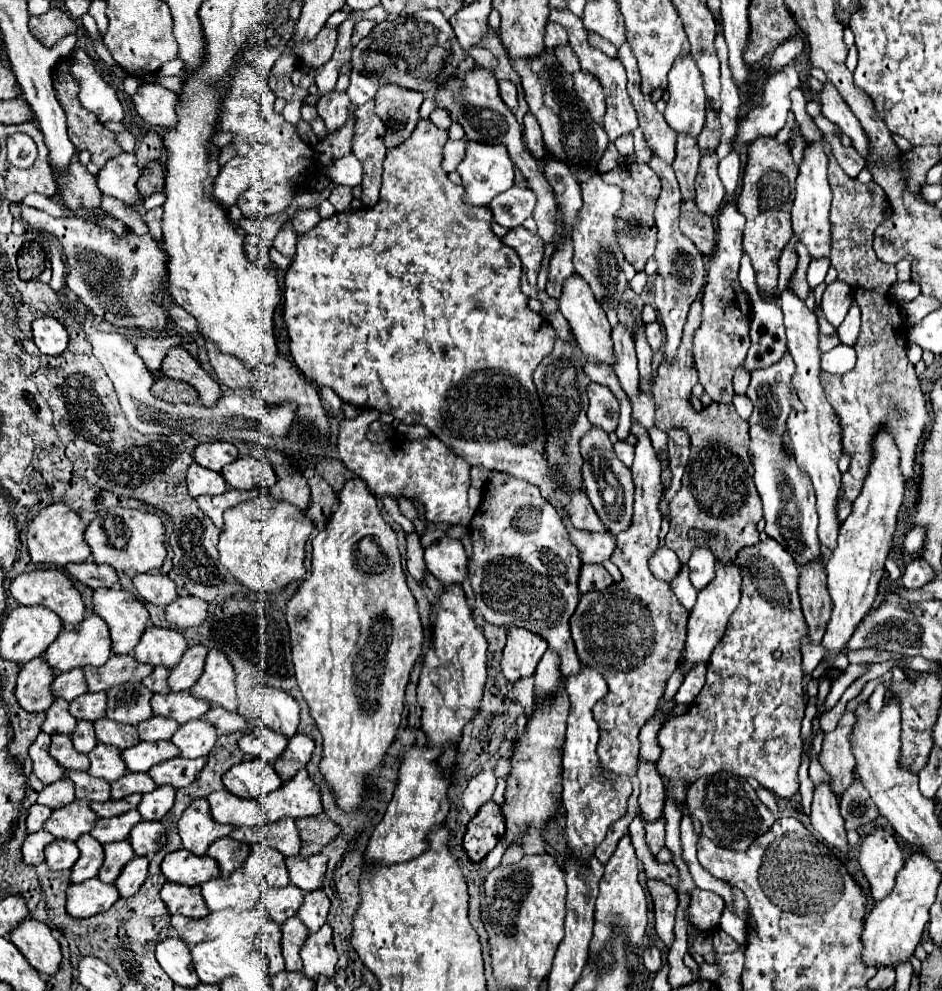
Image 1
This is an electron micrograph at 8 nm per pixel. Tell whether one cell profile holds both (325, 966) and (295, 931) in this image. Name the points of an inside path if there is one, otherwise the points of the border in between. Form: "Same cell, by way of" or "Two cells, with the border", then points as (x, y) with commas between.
Two cells, with the border (302, 972), (303, 960), (301, 959), (300, 952), (303, 948), (303, 945), (305, 944), (305, 941), (307, 940), (308, 934)

